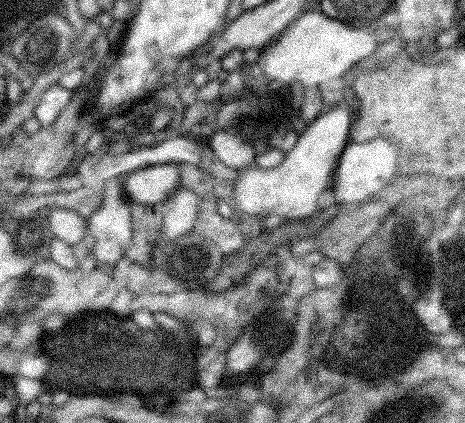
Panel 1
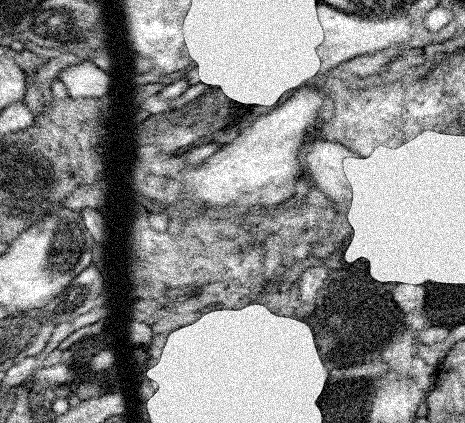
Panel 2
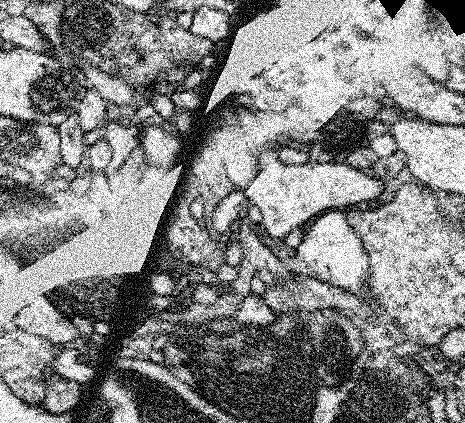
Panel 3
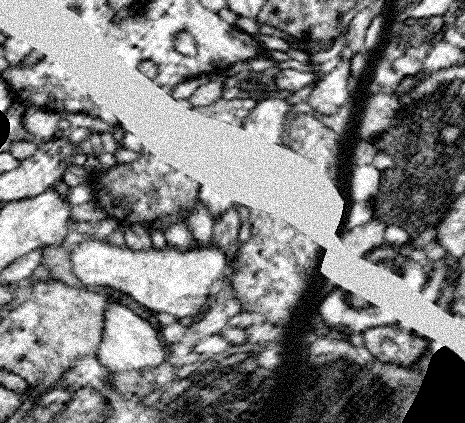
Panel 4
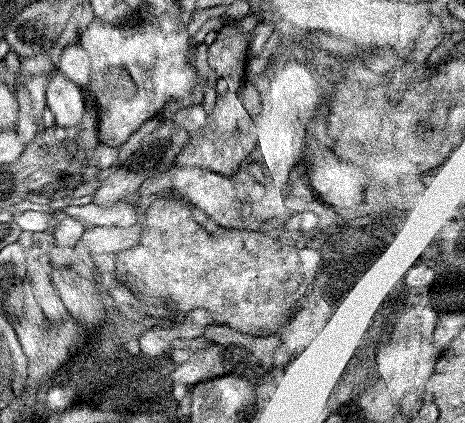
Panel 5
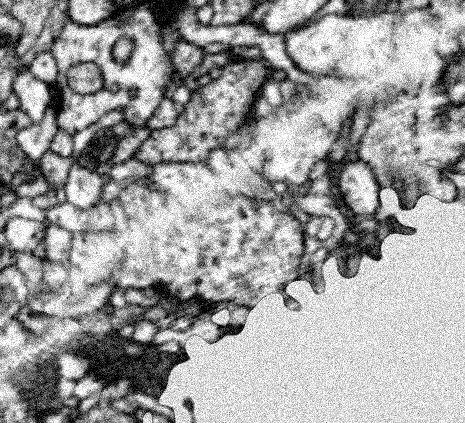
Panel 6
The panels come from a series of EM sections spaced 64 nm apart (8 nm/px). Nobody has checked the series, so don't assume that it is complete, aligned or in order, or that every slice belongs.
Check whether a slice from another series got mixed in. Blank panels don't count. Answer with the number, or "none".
none

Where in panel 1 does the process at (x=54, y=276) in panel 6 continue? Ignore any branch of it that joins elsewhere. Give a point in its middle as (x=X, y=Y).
(x=141, y=281)

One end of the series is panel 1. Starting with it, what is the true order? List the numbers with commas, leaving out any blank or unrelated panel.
1, 3, 2, 4, 5, 6

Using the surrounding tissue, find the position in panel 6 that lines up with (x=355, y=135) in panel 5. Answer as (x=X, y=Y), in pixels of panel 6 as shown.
(x=377, y=131)

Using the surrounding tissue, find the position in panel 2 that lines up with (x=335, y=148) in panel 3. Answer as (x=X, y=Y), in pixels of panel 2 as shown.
(x=232, y=118)

